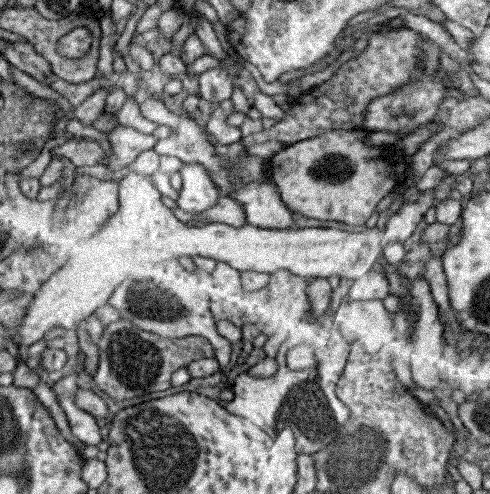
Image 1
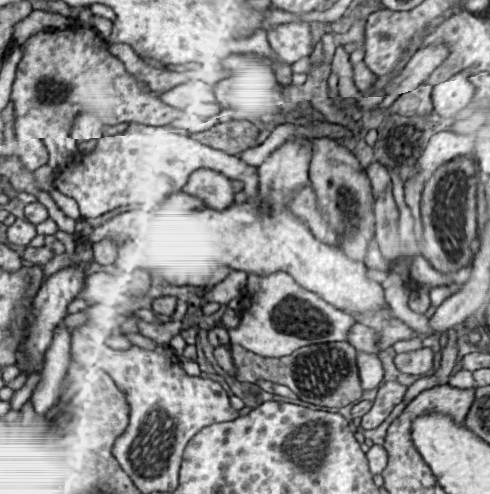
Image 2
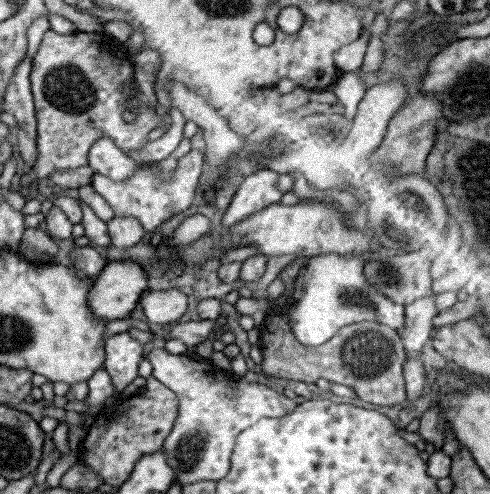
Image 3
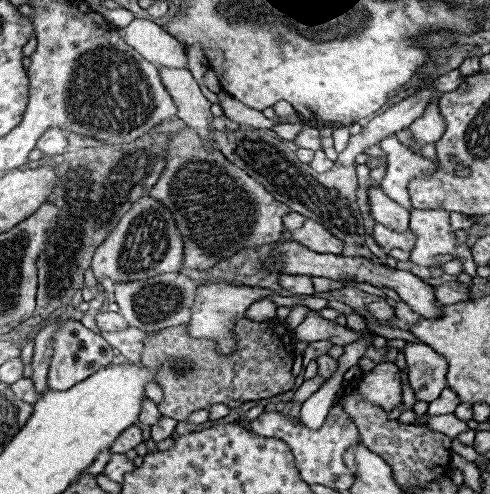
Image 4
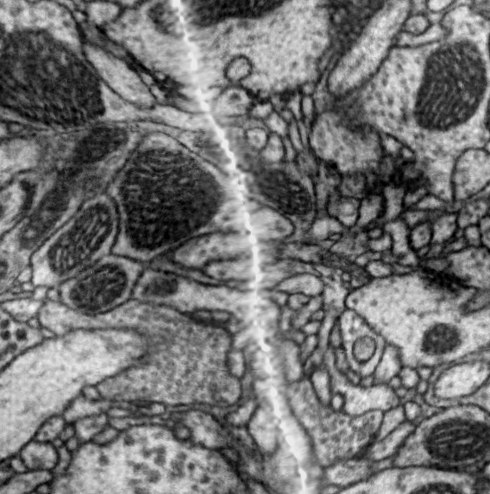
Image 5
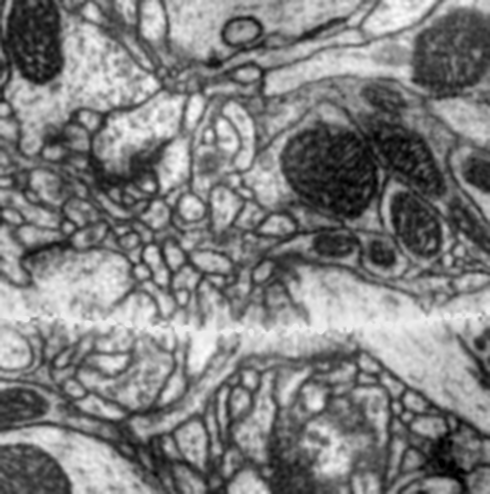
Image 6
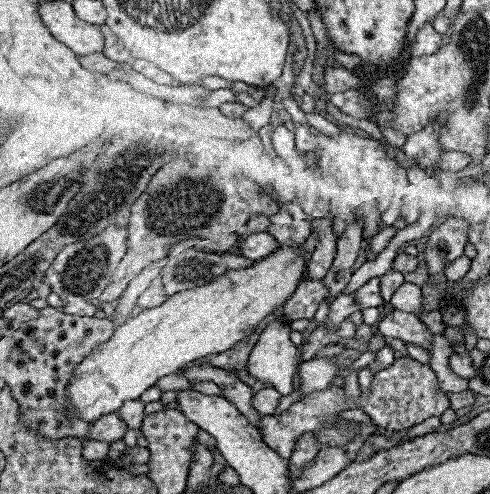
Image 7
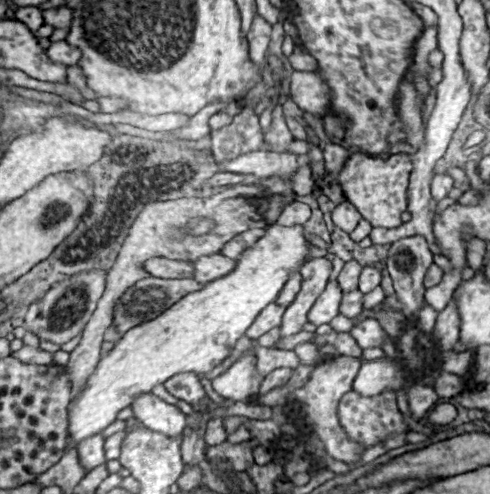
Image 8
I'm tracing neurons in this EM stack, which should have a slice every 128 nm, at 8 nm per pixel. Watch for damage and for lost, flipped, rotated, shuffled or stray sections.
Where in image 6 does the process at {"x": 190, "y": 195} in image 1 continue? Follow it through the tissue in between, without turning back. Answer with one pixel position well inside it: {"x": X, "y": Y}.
{"x": 224, "y": 204}

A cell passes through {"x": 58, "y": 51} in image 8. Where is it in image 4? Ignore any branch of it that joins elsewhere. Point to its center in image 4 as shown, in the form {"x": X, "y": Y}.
{"x": 158, "y": 9}

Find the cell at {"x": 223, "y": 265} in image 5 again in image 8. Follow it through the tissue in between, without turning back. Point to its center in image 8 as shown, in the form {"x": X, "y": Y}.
{"x": 208, "y": 268}

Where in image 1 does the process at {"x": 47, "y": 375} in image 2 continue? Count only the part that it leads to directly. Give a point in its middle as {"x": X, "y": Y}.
{"x": 424, "y": 374}

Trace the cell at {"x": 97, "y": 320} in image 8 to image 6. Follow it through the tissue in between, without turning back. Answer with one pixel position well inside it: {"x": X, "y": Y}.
{"x": 330, "y": 167}

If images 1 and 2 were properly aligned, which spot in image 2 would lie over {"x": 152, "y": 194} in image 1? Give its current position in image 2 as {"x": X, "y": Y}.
{"x": 269, "y": 182}

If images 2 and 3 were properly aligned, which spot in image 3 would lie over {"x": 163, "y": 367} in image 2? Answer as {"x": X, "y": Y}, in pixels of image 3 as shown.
{"x": 209, "y": 368}

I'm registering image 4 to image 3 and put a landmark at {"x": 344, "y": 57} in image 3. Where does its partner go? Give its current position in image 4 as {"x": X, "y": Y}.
{"x": 231, "y": 70}

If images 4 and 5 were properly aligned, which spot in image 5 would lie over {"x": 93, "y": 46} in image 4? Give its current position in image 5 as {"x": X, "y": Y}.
{"x": 28, "y": 32}

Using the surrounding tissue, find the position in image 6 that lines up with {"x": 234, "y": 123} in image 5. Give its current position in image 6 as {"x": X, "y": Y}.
{"x": 248, "y": 89}

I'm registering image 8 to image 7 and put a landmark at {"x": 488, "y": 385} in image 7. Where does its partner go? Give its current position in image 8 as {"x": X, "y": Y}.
{"x": 464, "y": 400}

